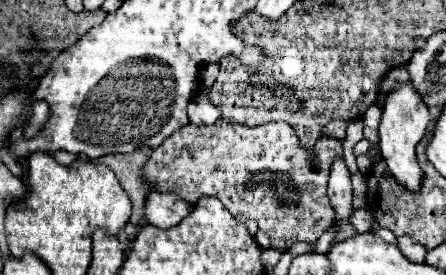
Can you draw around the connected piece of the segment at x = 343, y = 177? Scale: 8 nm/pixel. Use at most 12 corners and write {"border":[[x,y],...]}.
{"border":[[342,156],[332,162],[328,198],[340,226],[336,242],[354,236],[352,184]]}

